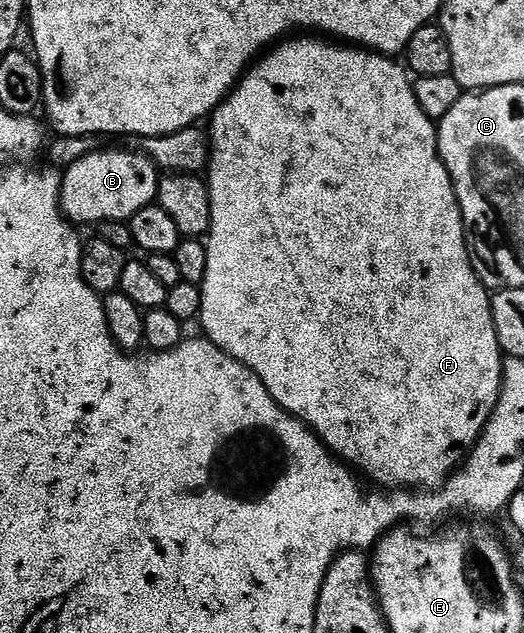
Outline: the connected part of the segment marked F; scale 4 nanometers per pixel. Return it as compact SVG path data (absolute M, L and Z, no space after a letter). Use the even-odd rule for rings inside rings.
M310 38L314 40L296 40L292 44L292 53L288 54L283 46L274 46L261 57L260 62L255 62L246 69L245 76L239 80L238 85L231 90L230 95L214 109L209 117L208 139L210 141L210 158L208 171L205 173L206 189L210 195L210 230L204 237L206 253L208 254L208 266L204 270L204 278L200 285L202 290L202 314L200 325L204 331L205 339L210 340L224 354L236 358L248 370L252 370L264 382L268 394L282 409L298 420L302 421L307 428L313 430L318 439L337 456L343 464L357 470L367 481L375 480L383 484L386 490L433 490L439 489L446 483L459 465L465 461L470 450L478 440L478 436L485 430L489 422L493 408L500 396L502 386L502 368L504 353L498 345L496 338L496 326L492 322L492 299L491 293L482 285L482 280L476 274L476 270L470 261L470 255L466 249L466 231L462 221L462 211L456 198L456 190L444 162L438 156L438 129L435 121L420 110L420 102L416 102L416 94L411 77L407 69L397 59L383 56L380 52L351 46L345 42L331 42L326 38ZM264 67L274 68L274 86L266 89L259 95L264 86Z

